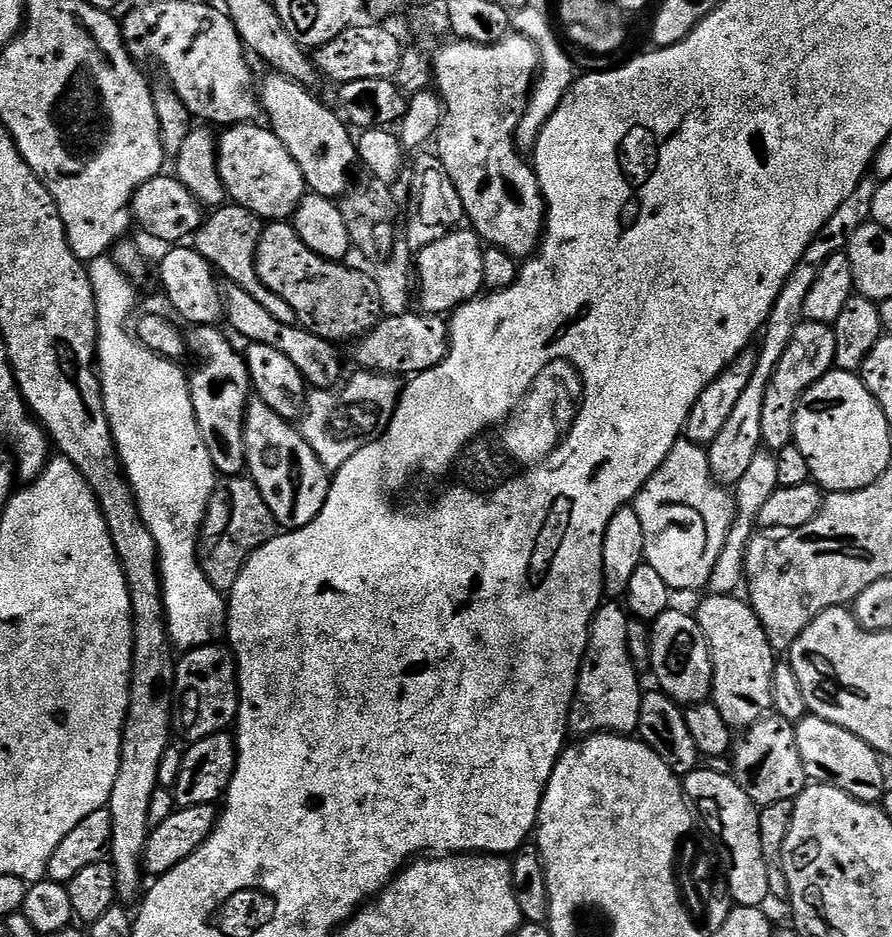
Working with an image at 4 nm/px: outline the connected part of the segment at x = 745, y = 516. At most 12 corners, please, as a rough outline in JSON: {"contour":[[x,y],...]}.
{"contour":[[761,448],[734,485],[736,517],[708,579],[711,595],[743,583],[745,551],[762,505],[779,488]]}

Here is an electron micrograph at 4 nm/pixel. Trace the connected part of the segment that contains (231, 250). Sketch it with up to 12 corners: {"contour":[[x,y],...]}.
{"contour":[[221,206],[195,232],[196,252],[278,322],[294,310],[260,281],[261,217]]}

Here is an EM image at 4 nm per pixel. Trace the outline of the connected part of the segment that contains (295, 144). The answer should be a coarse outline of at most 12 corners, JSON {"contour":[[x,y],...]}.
{"contour":[[279,74],[258,104],[304,183],[339,198],[356,140],[311,87]]}

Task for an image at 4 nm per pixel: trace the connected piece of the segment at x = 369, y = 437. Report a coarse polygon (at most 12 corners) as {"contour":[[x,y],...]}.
{"contour":[[356,370],[298,420],[332,474],[388,427],[402,391]]}

